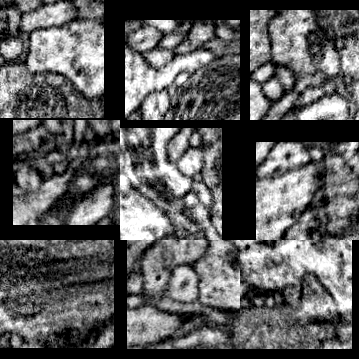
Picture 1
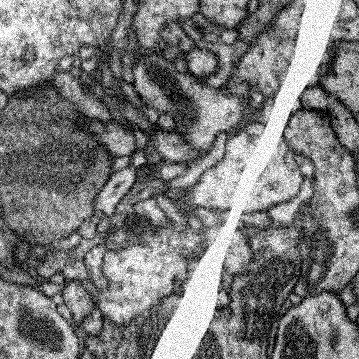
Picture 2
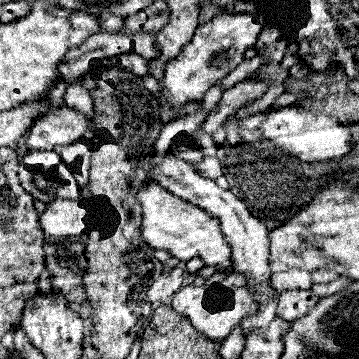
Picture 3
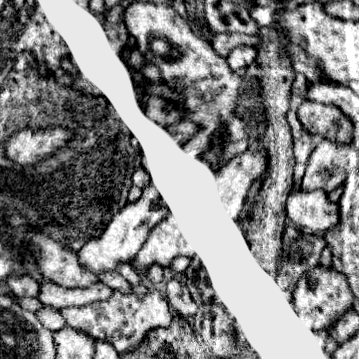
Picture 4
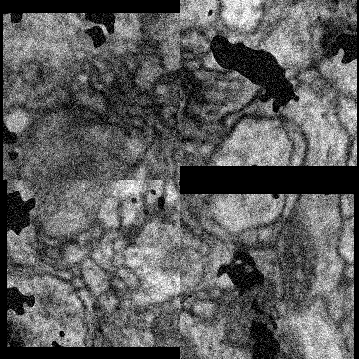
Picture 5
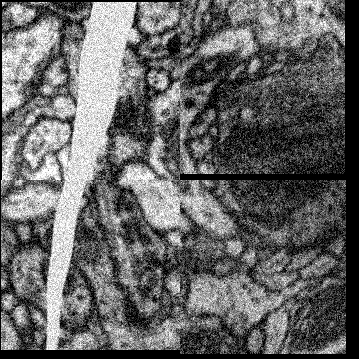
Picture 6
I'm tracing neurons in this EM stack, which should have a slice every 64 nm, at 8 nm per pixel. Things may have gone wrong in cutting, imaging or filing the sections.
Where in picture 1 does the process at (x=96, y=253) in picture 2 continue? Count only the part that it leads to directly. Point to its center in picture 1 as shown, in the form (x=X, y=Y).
(x=144, y=38)

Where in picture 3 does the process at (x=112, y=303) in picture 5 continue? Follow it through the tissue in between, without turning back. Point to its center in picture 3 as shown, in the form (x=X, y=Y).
(x=230, y=349)

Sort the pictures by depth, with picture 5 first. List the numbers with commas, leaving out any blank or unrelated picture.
5, 2, 1, 6, 4, 3

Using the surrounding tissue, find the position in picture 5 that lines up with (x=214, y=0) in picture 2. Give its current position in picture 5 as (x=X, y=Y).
(x=232, y=3)

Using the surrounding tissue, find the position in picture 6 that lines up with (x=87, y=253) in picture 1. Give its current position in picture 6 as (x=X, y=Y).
(x=330, y=124)

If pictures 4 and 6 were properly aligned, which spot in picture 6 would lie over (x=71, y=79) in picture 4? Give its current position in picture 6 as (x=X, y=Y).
(x=281, y=64)

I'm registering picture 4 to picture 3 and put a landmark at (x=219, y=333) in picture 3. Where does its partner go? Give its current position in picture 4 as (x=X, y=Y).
(x=122, y=351)

